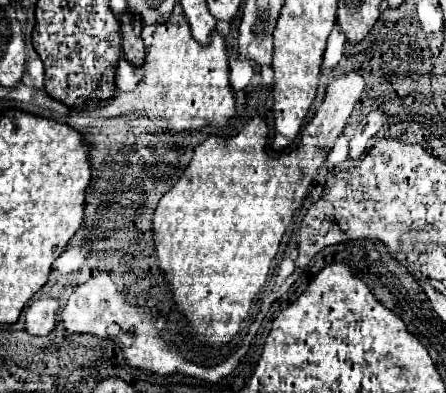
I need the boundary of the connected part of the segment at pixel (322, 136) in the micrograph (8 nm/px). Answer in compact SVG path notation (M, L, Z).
M359 72L335 76L315 118L303 128L297 148L287 148L283 152L273 152L267 148L267 122L263 118L249 120L237 136L227 140L221 136L209 136L201 146L195 148L193 160L179 182L159 200L151 220L155 256L161 272L165 274L165 282L173 294L177 310L189 322L193 334L203 338L205 346L221 348L239 332L241 322L249 314L253 296L267 280L271 260L279 250L285 228L307 196L309 184L315 180L335 140L343 132L343 126L359 102L363 88L365 78Z

